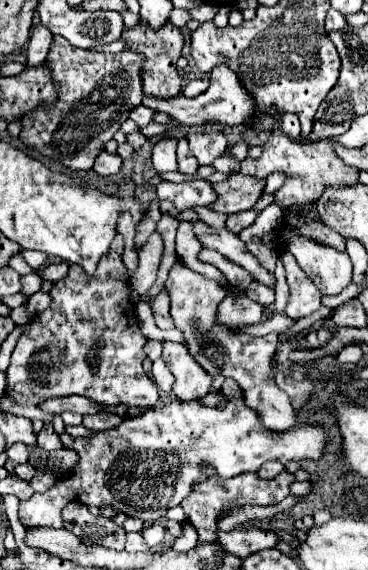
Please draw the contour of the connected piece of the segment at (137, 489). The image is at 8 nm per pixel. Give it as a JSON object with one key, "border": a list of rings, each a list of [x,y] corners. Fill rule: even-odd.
{"border":[[[231,378],[225,380],[223,396],[227,398],[225,408],[209,408],[201,402],[179,402],[173,400],[171,404],[165,404],[163,408],[149,408],[143,416],[133,416],[125,420],[119,428],[95,432],[93,436],[81,436],[73,440],[73,450],[79,452],[79,462],[73,466],[73,470],[67,476],[61,476],[55,480],[55,484],[43,492],[33,494],[31,500],[19,504],[19,518],[24,526],[53,526],[62,528],[62,511],[69,502],[77,500],[85,506],[97,506],[105,508],[111,506],[115,512],[121,512],[125,516],[139,518],[143,522],[155,522],[173,506],[179,506],[181,500],[185,500],[193,488],[193,482],[199,478],[199,474],[207,476],[219,476],[219,478],[233,478],[243,472],[257,472],[261,464],[269,460],[279,460],[287,464],[289,460],[319,460],[325,454],[325,446],[329,440],[329,434],[325,432],[319,422],[305,422],[297,420],[293,428],[287,432],[273,432],[263,426],[259,414],[249,408],[243,400],[243,392],[239,384]]]}

